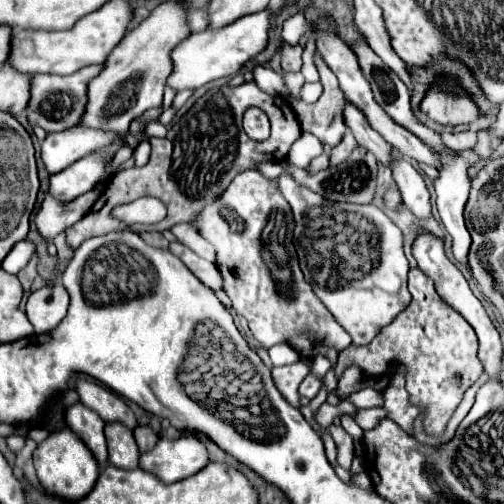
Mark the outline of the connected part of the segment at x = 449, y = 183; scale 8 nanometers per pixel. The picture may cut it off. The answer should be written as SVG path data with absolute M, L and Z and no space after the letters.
M461 151L461 157L453 159L443 155L445 169L441 169L439 179L435 181L437 191L437 209L441 215L441 221L449 235L453 237L453 255L457 261L467 263L467 251L469 251L469 231L463 221L463 209L469 197L469 179L467 179L467 167L475 161L479 161L475 151Z

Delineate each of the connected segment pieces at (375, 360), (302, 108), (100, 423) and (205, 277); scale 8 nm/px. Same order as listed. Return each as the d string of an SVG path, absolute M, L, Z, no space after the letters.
M419 269L409 271L409 291L413 301L407 309L397 315L393 323L389 323L369 345L349 345L341 351L341 357L335 365L335 375L341 379L343 371L351 365L359 367L365 377L379 377L389 371L393 365L403 363L407 367L407 393L409 401L423 411L423 427L431 437L441 437L453 411L463 399L463 393L479 379L483 373L483 365L477 357L477 335L473 327L453 311L437 291L433 289L433 281L425 277Z
M315 55L315 65L321 75L323 93L315 103L307 104L298 100L291 104L299 123L303 129L311 129L311 133L329 147L339 145L345 133L343 123L343 105L345 95L341 93L341 87L337 85L337 77L333 77L333 71L321 61L321 55Z
M83 403L71 405L65 411L65 421L67 421L67 427L71 427L85 441L85 445L93 451L95 459L99 463L105 463L107 461L105 435L103 435L105 421L101 417L97 417L97 413L93 409L85 407Z
M169 243L169 251L173 255L177 255L207 287L211 289L221 289L221 275L217 273L217 267L215 263L209 263L205 259L201 259L199 255L195 255L189 247L181 245L181 243Z

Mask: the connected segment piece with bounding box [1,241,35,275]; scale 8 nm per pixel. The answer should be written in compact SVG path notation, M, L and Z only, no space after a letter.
M19 241L11 251L9 251L9 255L3 259L3 263L1 263L1 269L5 269L7 273L17 273L19 269L23 269L25 265L27 265L27 261L31 259L31 255L33 255L33 245L29 243L29 241Z

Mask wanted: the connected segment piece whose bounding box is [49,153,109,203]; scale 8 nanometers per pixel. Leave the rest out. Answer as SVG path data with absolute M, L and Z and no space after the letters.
M87 155L81 161L75 161L61 173L49 177L49 195L53 195L59 203L69 203L93 189L105 175L105 165L109 157Z

